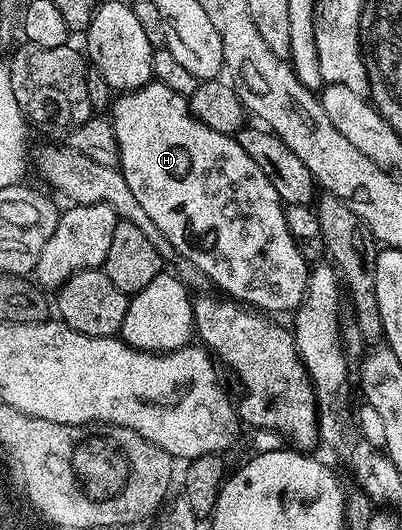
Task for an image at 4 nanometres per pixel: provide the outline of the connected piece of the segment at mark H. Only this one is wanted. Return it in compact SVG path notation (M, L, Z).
M154 81L143 87L138 87L135 91L122 92L112 102L109 118L117 137L117 145L119 146L118 168L123 172L125 185L129 185L129 189L133 189L133 197L137 197L141 209L145 209L145 213L149 213L149 221L153 221L153 225L157 225L157 229L161 229L161 233L169 241L169 245L173 245L176 256L191 262L198 271L202 272L206 280L211 282L212 279L220 287L218 290L226 296L242 301L263 313L275 313L271 311L294 312L295 308L301 305L307 292L309 262L302 255L300 244L295 242L293 234L289 231L284 211L285 204L279 199L277 190L273 189L272 182L261 173L260 166L249 157L248 153L245 153L237 139L225 133L217 133L217 129L209 129L209 125L197 121L191 113L188 96L173 93L173 89L169 89L169 85L161 85Z

